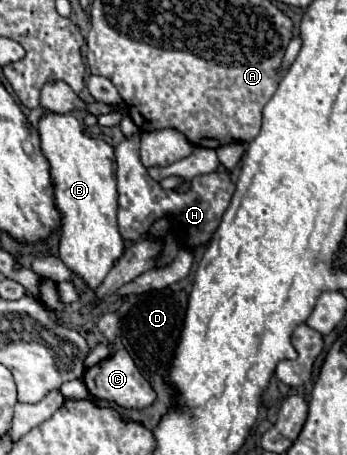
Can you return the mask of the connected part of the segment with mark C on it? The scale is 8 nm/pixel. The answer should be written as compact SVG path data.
M119 349L115 351L113 357L97 363L95 367L89 367L85 371L85 385L89 389L89 393L97 399L107 399L107 401L113 401L117 405L123 405L123 407L133 407L133 409L145 409L147 405L151 405L155 401L155 391L153 387L149 385L149 381L139 373L137 365L133 363L131 355L125 351L125 349Z

